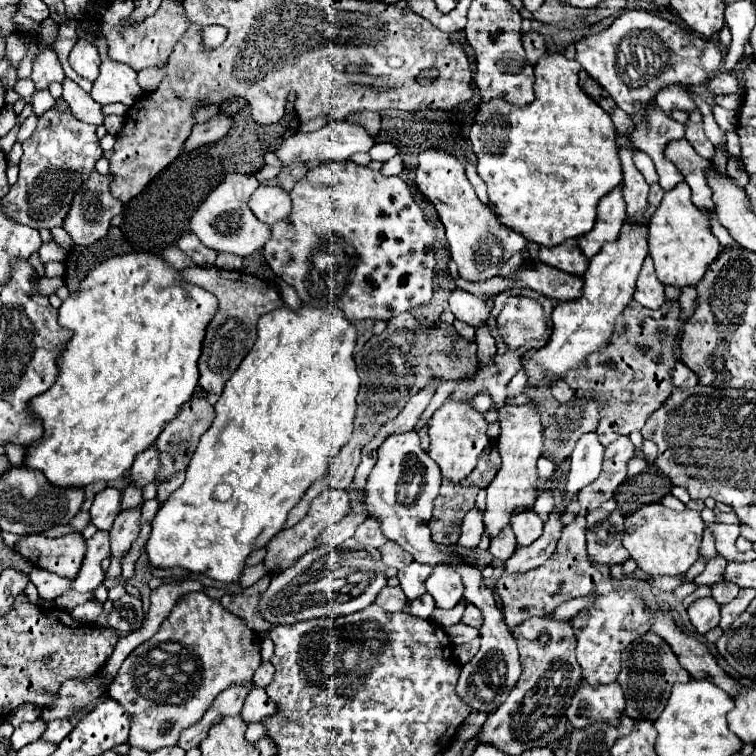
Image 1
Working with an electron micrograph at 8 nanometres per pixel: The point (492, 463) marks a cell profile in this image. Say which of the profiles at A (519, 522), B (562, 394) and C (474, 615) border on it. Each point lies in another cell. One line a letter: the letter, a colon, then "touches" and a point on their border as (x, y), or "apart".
A: apart
B: apart
C: apart

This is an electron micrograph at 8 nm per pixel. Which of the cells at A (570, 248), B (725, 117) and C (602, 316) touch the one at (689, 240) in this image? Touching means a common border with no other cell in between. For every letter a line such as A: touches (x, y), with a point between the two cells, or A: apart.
A: apart
B: apart
C: touches (649, 221)

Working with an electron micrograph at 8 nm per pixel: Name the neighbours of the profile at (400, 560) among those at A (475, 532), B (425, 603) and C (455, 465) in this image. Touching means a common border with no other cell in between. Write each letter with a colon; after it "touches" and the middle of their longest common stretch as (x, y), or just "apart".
A: apart
B: apart
C: apart

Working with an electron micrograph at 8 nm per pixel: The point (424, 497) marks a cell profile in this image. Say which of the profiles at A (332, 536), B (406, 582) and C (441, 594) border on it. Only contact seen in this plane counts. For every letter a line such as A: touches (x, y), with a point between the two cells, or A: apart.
A: touches (364, 508)
B: touches (423, 563)
C: touches (441, 563)

